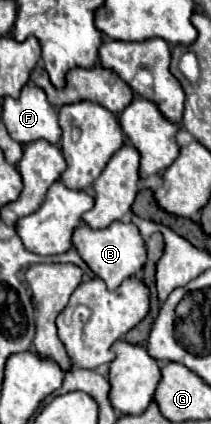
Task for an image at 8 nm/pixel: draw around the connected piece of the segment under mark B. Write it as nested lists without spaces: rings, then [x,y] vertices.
[[[116,222],[104,230],[94,230],[86,224],[80,224],[74,232],[74,248],[82,256],[82,260],[90,266],[90,270],[100,276],[110,290],[116,290],[126,278],[142,272],[148,256],[146,256],[146,240],[142,238],[138,226],[132,222]]]

